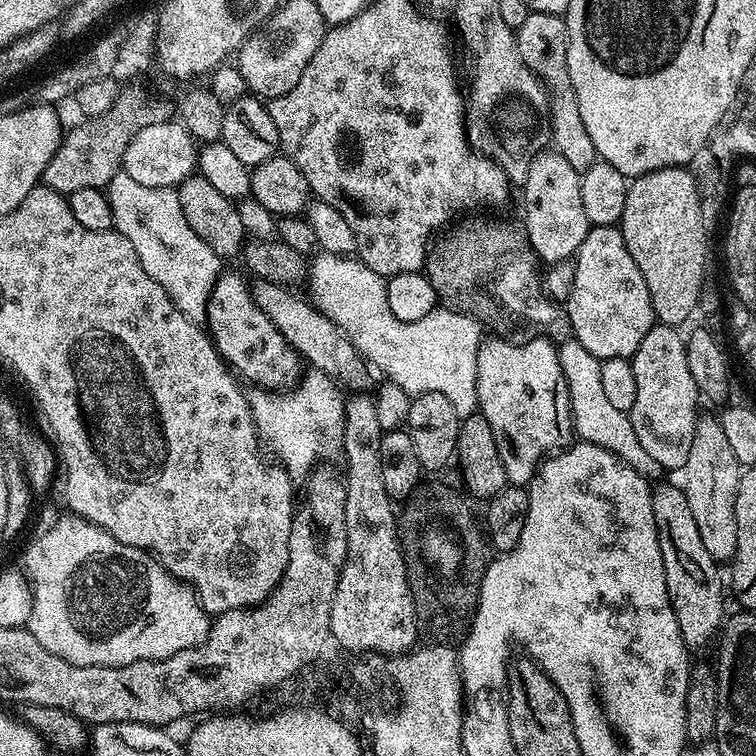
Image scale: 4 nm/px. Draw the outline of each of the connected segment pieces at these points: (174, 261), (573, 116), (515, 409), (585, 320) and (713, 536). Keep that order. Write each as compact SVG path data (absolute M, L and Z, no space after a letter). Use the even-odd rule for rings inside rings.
M118 174L109 182L106 195L115 231L130 238L130 246L134 246L134 254L138 254L142 270L146 270L146 274L150 274L150 278L154 278L154 282L166 290L182 314L191 320L203 321L218 269L211 264L213 254L210 246L206 246L206 242L202 242L202 238L190 230L175 194L165 194L150 186L142 186L134 182L134 178ZM188 272L196 272L196 276L188 276Z
M529 11L526 22L515 29L518 54L522 54L522 62L526 62L528 69L544 81L548 89L548 110L552 114L551 147L574 170L583 173L590 170L590 166L598 163L594 150L594 141L586 131L582 122L582 114L578 114L578 98L574 98L574 82L570 82L570 66L566 62L568 53L568 22L563 15L555 16L545 12Z
M528 338L523 342L491 339L481 343L476 355L476 403L486 422L490 422L494 446L498 446L502 466L506 466L509 485L524 486L539 468L541 460L573 443L567 380L553 341L543 338Z
M589 227L574 263L574 290L566 301L574 339L600 361L631 358L652 329L654 317L650 290L646 290L642 270L634 266L634 258L626 250L619 227Z
M701 415L694 426L694 443L690 445L690 458L686 458L686 466L682 470L682 487L686 502L690 502L694 522L698 522L698 534L702 534L706 550L710 550L710 554L718 562L731 561L736 554L736 495L741 475L742 465L738 458L734 458L734 450L730 450L730 442L722 431L719 419L715 415Z

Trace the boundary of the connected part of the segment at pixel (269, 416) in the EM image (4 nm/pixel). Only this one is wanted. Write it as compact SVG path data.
M308 370L302 379L285 394L283 391L252 390L247 393L248 405L256 423L256 432L265 445L272 447L277 461L293 478L307 477L316 468L320 452L332 456L341 451L344 434L345 397L340 396L337 381L324 372Z

